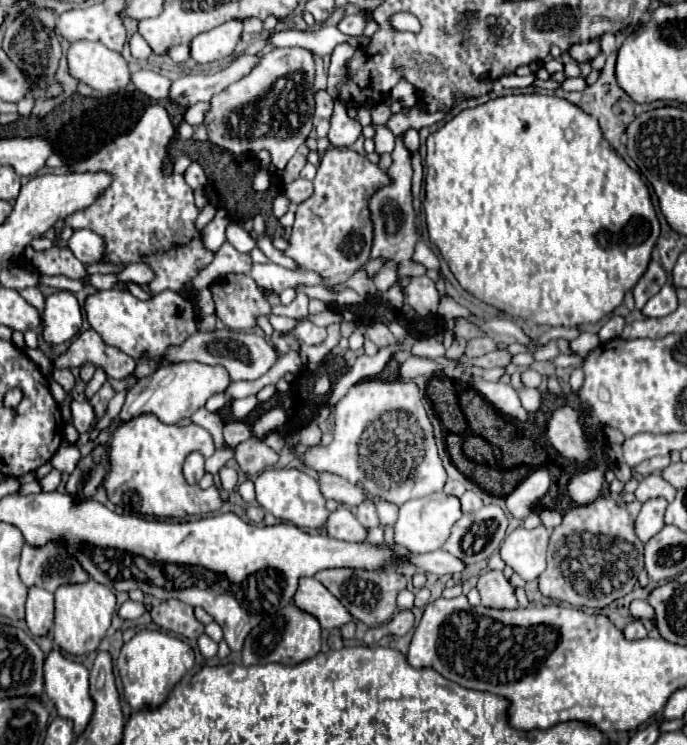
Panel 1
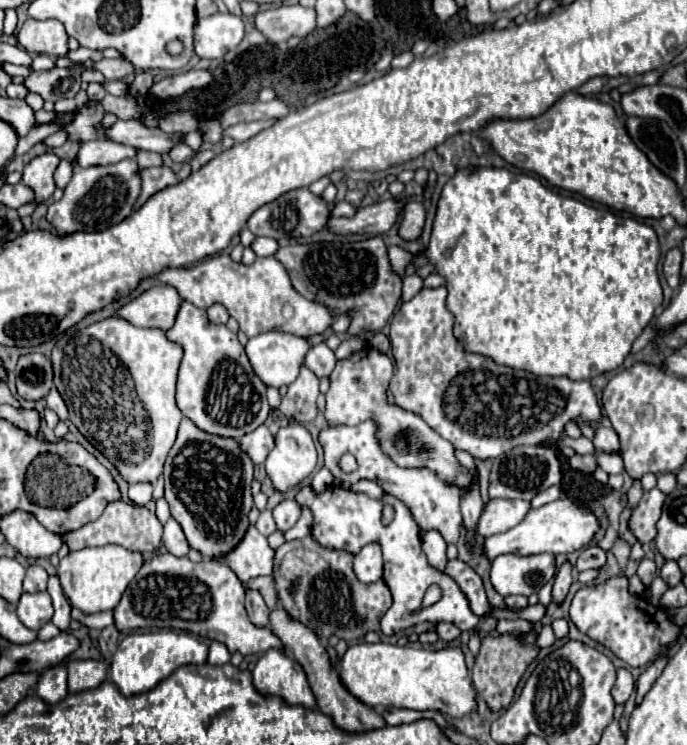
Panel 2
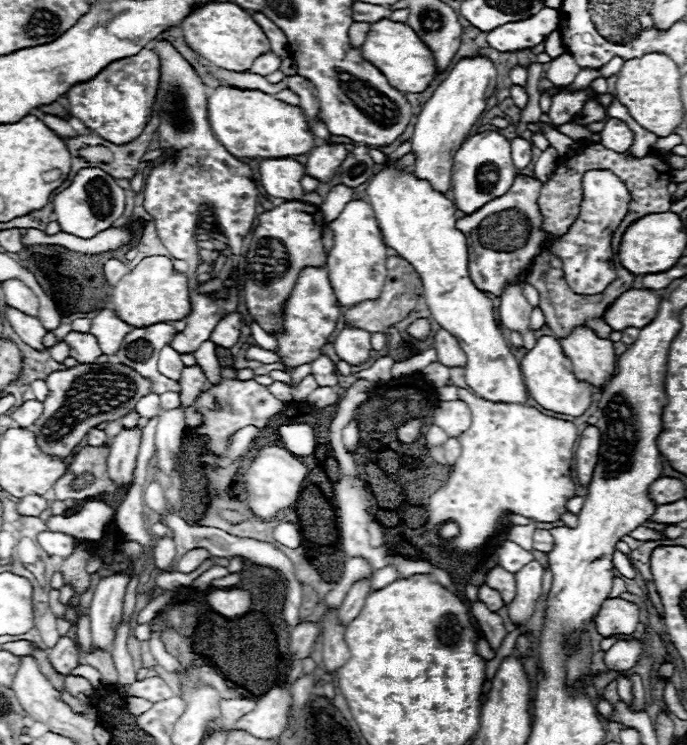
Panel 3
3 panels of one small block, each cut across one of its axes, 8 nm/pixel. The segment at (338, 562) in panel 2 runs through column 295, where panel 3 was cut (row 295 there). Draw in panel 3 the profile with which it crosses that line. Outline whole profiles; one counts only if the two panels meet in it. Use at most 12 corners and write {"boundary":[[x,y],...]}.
{"boundary":[[550,248],[534,258],[528,284],[556,336],[568,336],[632,288],[634,274],[594,296],[574,294]]}

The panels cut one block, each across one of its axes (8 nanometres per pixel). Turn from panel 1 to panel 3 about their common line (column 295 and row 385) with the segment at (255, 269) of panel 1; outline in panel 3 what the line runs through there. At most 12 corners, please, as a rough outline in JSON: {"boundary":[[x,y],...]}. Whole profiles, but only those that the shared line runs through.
{"boundary":[[284,382],[268,386],[278,400],[290,400],[290,386]]}

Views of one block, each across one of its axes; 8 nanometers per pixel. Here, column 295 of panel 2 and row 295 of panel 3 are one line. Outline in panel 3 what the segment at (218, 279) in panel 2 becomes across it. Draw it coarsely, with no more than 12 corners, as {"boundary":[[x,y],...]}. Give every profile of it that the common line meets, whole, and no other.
{"boundary":[[326,266],[302,268],[274,334],[280,364],[314,362],[338,328]]}

